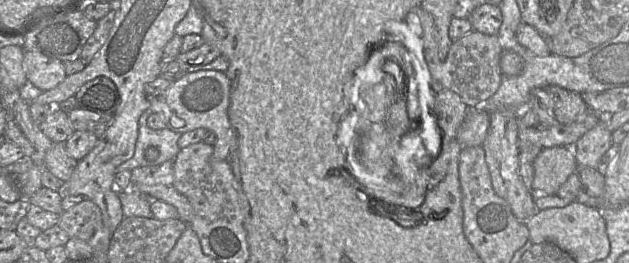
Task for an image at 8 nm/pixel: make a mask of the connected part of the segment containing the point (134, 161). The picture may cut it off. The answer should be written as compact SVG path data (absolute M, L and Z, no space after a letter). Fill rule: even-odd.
M146 110L139 119L138 139L135 146L135 152L131 159L118 166L119 171L132 171L138 167L160 165L166 161L173 161L178 152L178 140L181 133L175 132L168 127L154 130L148 127L147 121L152 112ZM149 147L156 147L159 151L157 159L149 161L145 157L146 150Z

